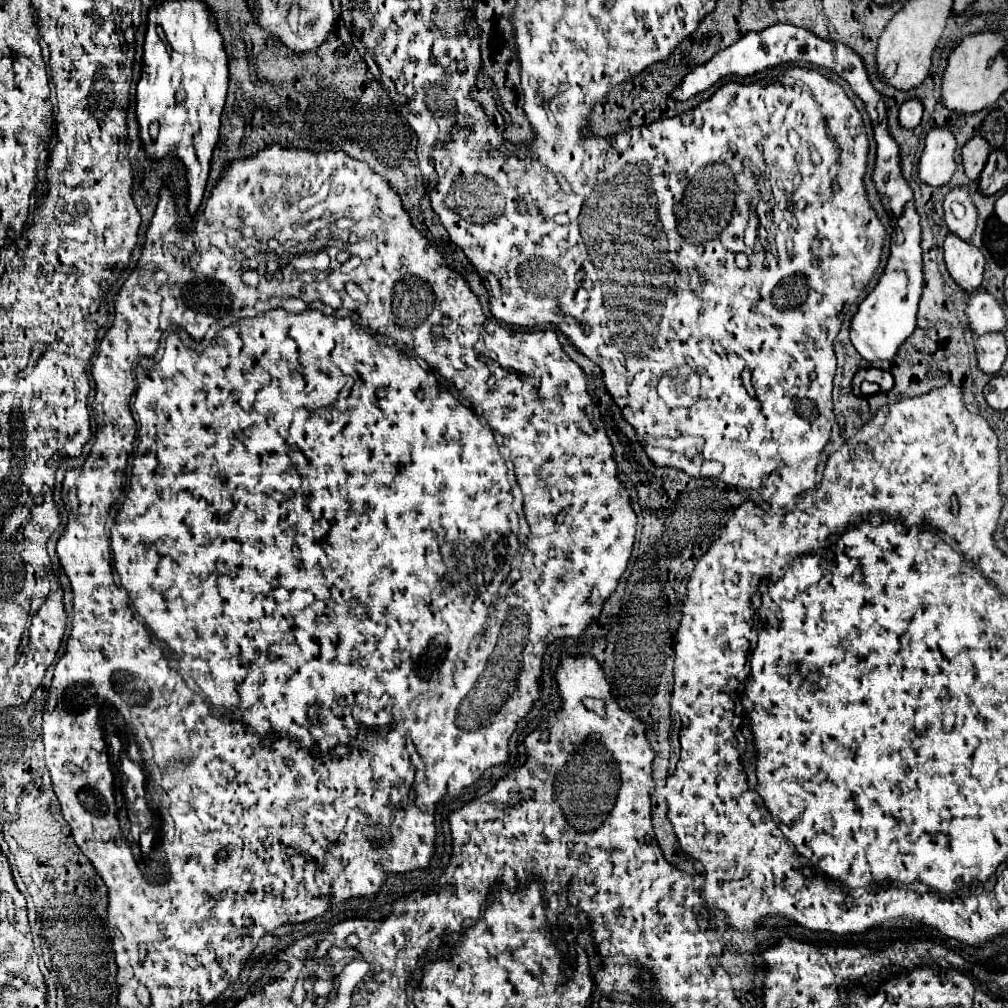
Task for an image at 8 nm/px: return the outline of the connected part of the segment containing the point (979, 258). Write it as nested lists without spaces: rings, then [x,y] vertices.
[[[949,232],[945,238],[945,262],[953,280],[967,292],[975,292],[983,280],[985,258],[977,246]]]

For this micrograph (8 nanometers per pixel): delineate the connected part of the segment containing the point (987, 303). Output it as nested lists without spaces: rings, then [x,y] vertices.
[[[977,290],[971,296],[967,306],[967,318],[969,318],[971,330],[977,336],[993,330],[1005,330],[1005,322],[1007,322],[997,298],[983,290]]]

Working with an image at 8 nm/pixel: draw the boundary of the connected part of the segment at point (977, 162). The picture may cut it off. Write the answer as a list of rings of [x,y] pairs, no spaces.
[[[973,136],[965,146],[963,146],[963,164],[965,164],[965,174],[971,178],[971,180],[977,180],[985,162],[987,162],[987,156],[991,152],[991,146],[985,138],[981,136]]]

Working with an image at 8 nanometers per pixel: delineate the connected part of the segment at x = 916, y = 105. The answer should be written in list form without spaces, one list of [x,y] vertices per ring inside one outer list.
[[[909,98],[907,102],[903,102],[899,110],[899,124],[903,128],[915,128],[921,122],[921,116],[923,116],[923,102],[919,98]]]

